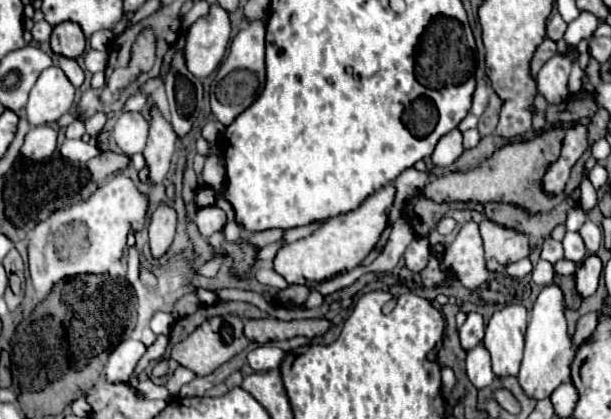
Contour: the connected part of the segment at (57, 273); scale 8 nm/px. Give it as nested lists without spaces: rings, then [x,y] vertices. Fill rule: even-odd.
[[[115,174],[107,184],[97,188],[91,194],[91,198],[87,198],[79,204],[73,204],[69,208],[57,210],[45,222],[37,224],[37,228],[31,236],[31,242],[29,242],[29,272],[31,272],[31,280],[33,280],[37,294],[45,296],[53,288],[53,284],[57,284],[59,280],[63,280],[65,276],[71,276],[71,274],[105,274],[109,264],[119,260],[125,254],[127,234],[143,228],[145,212],[147,212],[147,198],[137,192],[135,184],[127,176]]]

